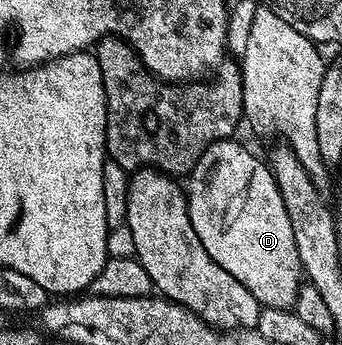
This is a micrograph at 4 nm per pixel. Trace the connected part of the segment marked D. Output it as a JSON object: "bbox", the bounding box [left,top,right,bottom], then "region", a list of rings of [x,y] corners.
{"bbox":[186,139,302,310],"region":[[[236,139],[214,143],[196,160],[196,166],[187,174],[186,196],[188,214],[194,227],[194,235],[206,247],[206,255],[230,271],[261,307],[266,309],[291,310],[296,303],[296,292],[302,284],[302,270],[298,259],[298,246],[294,244],[294,227],[290,227],[290,215],[286,215],[286,203],[278,191],[278,183],[272,170],[263,160],[260,161]]]}

